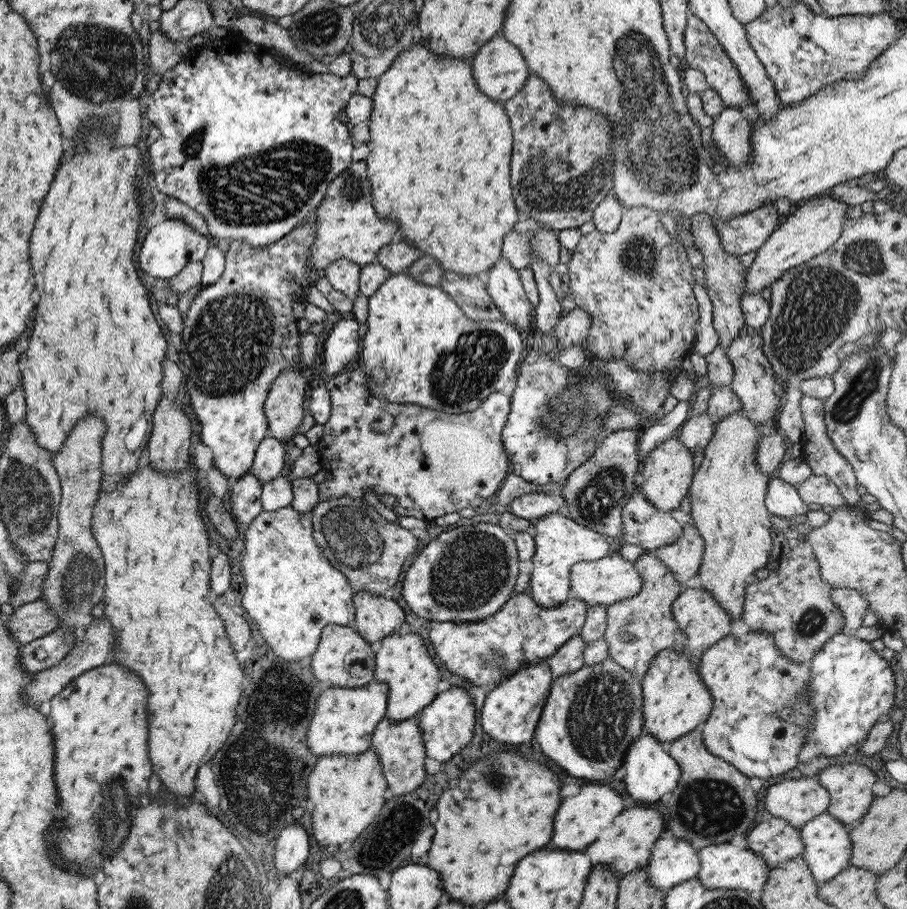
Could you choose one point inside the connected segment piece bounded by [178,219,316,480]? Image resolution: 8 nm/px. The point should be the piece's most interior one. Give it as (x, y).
(239, 333)

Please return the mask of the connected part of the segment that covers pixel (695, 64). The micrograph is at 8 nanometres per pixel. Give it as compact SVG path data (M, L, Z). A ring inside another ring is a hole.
M690 12L686 17L682 41L684 44L683 66L689 66L702 72L703 76L705 76L707 88L717 92L724 107L742 108L753 104L753 101L747 95L747 87L743 85L731 59L725 54L722 46L717 42L715 36L711 34L709 28Z

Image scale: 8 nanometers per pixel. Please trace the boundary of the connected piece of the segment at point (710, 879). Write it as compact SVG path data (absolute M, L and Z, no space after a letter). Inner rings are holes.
M729 841L707 845L699 849L697 877L704 887L761 892L768 877L769 868L765 861L747 847L731 845Z

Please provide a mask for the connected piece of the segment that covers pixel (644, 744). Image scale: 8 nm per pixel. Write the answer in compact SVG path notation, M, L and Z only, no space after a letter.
M643 733L627 747L622 758L622 766L625 768L623 784L625 784L627 794L633 800L643 802L643 804L651 804L651 802L660 800L663 794L671 792L676 787L681 771L679 765L667 752L669 746L669 742L662 743L651 733Z

